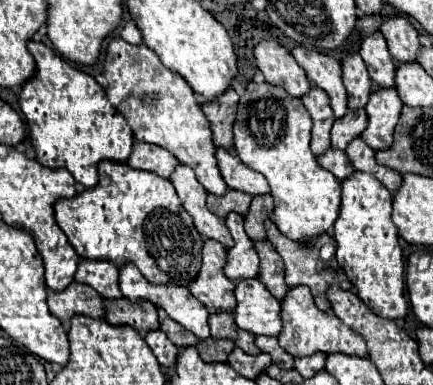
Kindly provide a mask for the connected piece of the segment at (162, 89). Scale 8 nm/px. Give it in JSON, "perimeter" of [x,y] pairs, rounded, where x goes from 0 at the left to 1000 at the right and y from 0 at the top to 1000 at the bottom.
{"perimeter":[[[259,99],[249,109],[245,125],[245,151],[240,151],[240,203],[249,213],[245,223],[245,249],[254,260],[254,270],[291,306],[291,317],[300,322],[309,358],[323,369],[342,369],[342,374],[360,374],[383,384],[388,395],[397,395],[411,421],[439,431],[453,447],[457,473],[490,504],[508,509],[522,504],[527,483],[508,457],[508,442],[499,431],[499,410],[494,410],[494,369],[490,369],[490,343],[480,327],[480,306],[471,301],[471,291],[462,286],[462,270],[448,255],[448,234],[439,234],[439,218],[416,197],[393,187],[370,151],[337,119],[337,114],[296,114],[282,99]]]}

